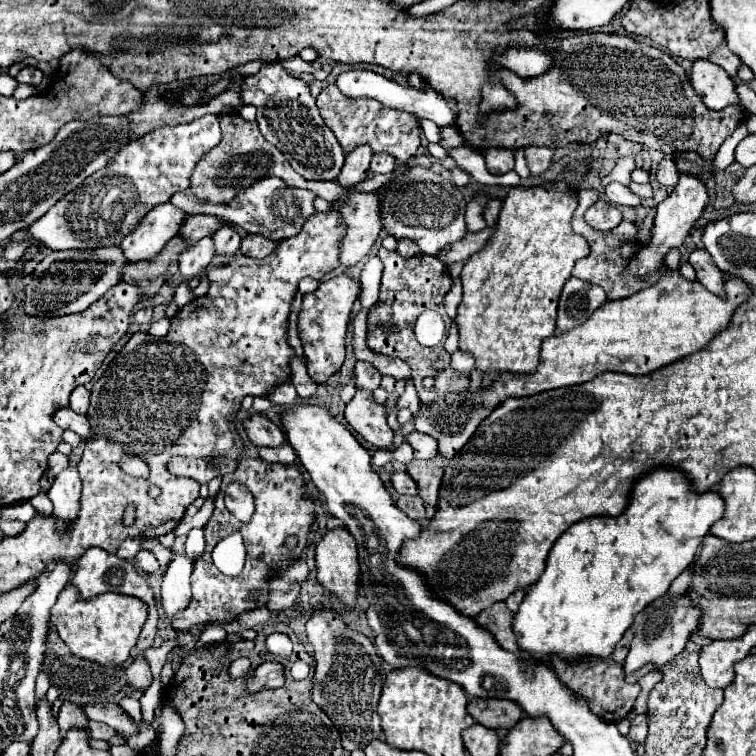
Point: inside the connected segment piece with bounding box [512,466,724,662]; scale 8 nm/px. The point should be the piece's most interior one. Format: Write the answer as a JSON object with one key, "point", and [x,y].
{"point":[602,571]}

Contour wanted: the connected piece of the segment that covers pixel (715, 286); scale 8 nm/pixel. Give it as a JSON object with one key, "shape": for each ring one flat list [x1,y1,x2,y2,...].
{"shape":[[702,248,692,250,688,262,692,264,692,268,696,270,696,278,714,294,724,294,722,290,722,282,724,282,724,272,714,264,714,260,710,258,710,254]]}

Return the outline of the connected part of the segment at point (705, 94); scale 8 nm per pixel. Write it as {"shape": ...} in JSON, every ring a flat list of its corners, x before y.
{"shape":[[692,62,690,82,710,110,722,110,730,104,738,104,738,94,734,90,732,78,724,74,724,70,720,70,720,66,714,62]]}

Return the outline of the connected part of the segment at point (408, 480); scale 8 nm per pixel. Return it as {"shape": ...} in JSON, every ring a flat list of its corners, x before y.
{"shape":[[394,472,392,474,392,486,396,488,398,494,412,494,412,496,418,494,418,490,412,482,412,476,408,472]]}

